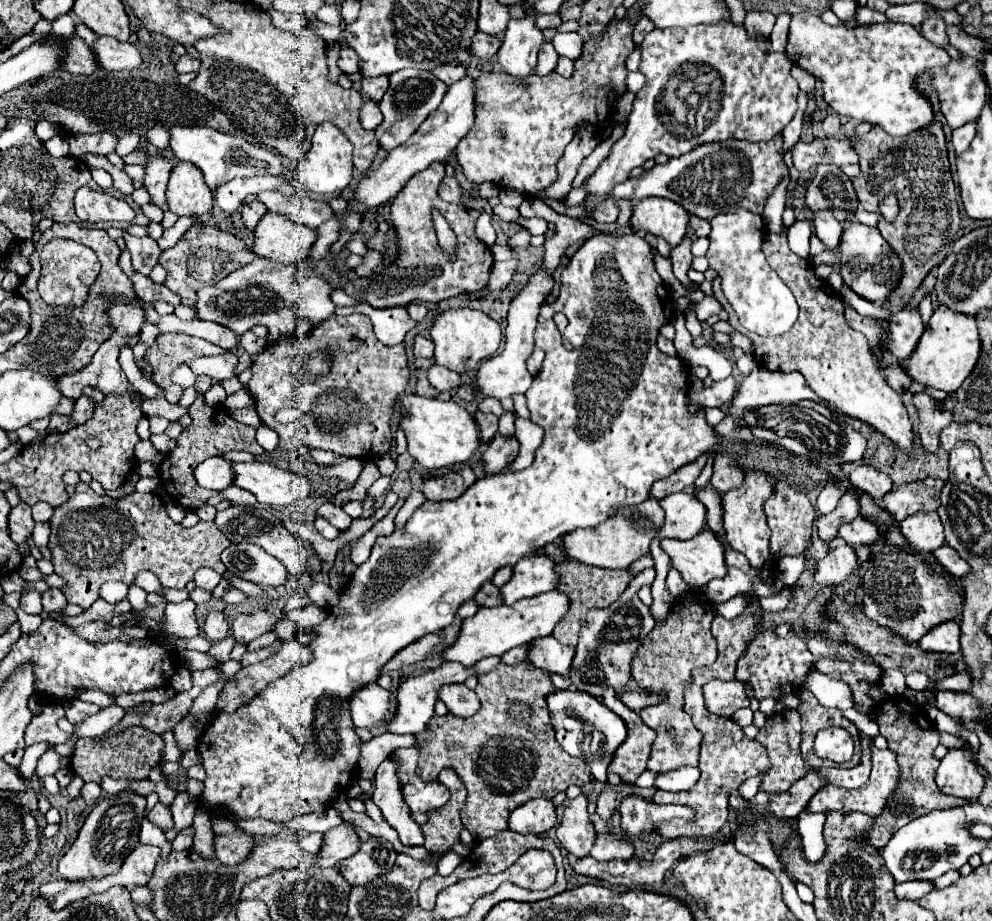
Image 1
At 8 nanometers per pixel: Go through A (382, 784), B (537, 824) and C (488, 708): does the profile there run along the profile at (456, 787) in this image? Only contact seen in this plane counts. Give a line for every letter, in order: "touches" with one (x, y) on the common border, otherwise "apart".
A: touches (422, 835)
B: apart
C: touches (465, 788)

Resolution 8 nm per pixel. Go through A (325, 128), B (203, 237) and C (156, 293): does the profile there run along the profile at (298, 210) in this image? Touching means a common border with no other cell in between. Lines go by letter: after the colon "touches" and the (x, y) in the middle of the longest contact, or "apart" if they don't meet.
A: touches (318, 197)
B: apart
C: apart

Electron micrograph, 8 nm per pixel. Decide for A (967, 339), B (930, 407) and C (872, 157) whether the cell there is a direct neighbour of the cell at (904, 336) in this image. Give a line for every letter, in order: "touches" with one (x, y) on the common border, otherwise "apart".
A: touches (915, 345)
B: apart
C: touches (899, 311)

